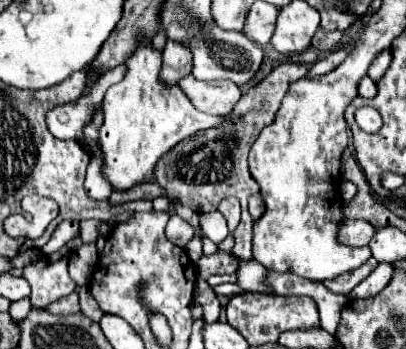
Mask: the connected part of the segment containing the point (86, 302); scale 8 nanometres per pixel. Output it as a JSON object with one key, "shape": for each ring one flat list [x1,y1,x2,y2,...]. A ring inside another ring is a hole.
{"shape":[[81,285,81,287,77,289,77,293,79,293,79,299,81,299,81,311,83,311,87,317,91,317,93,321,99,321,103,313,101,313,97,301,93,301,89,287,87,287,87,285]]}

